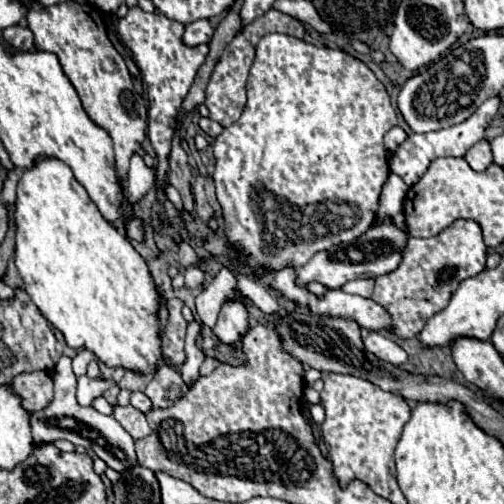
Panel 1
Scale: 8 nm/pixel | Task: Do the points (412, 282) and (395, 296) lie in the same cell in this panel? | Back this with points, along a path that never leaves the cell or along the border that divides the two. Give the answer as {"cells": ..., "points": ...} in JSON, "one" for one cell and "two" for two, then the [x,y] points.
{"cells":"one","points":[[400,284]]}

